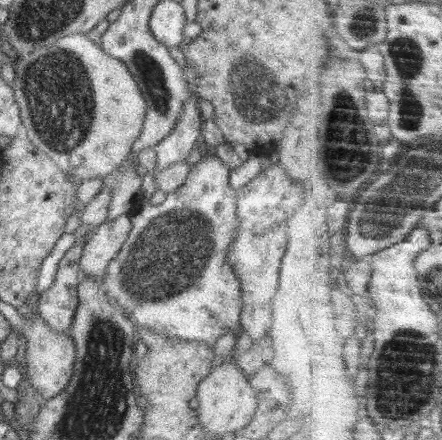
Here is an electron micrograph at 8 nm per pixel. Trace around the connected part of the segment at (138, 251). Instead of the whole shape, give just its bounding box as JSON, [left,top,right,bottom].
[103,156,242,345]

